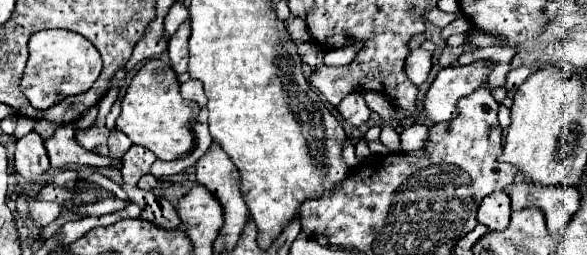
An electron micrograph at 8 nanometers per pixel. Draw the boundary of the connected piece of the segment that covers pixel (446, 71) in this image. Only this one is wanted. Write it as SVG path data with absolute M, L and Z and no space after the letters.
M477 60L469 66L443 68L425 96L425 114L431 122L447 122L457 110L457 102L489 78L493 66L489 60Z

